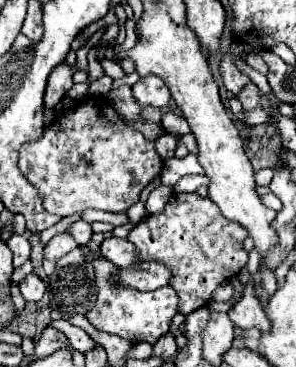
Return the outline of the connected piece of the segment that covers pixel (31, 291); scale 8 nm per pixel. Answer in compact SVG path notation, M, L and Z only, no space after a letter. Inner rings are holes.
M27 275L21 283L19 283L19 289L25 297L25 301L39 301L43 295L45 295L45 283L35 275Z

